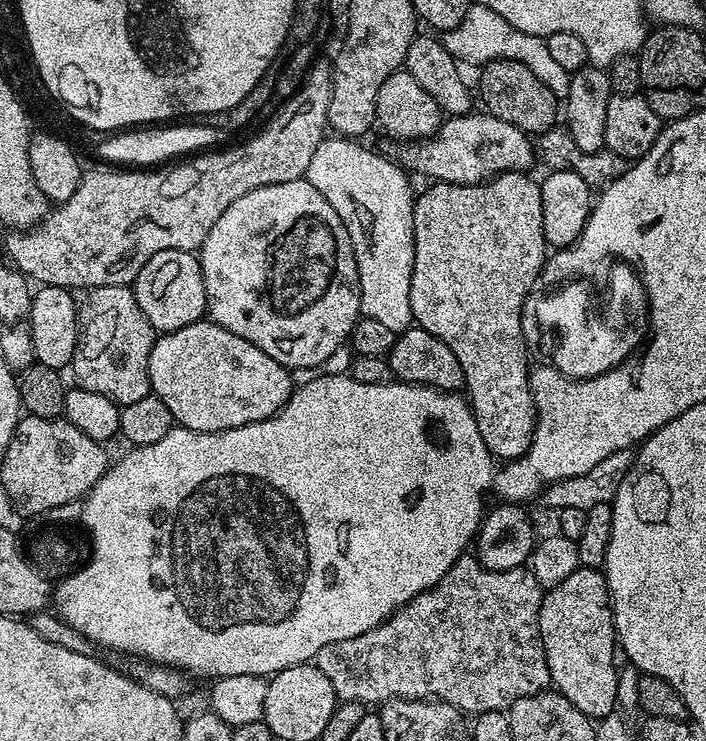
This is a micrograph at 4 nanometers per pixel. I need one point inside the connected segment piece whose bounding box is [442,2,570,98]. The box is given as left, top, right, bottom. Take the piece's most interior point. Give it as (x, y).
(482, 36)

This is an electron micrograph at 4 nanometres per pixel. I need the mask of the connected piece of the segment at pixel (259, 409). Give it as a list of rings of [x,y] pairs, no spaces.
[[[210,318],[182,326],[182,330],[157,335],[150,350],[148,373],[152,383],[151,395],[162,398],[166,410],[170,410],[173,421],[179,427],[195,432],[221,432],[262,422],[275,416],[276,411],[292,397],[294,391],[293,373],[289,369],[274,362],[270,354],[262,354],[262,350],[258,350],[254,342],[246,342],[246,338],[230,334],[230,330],[218,326]]]

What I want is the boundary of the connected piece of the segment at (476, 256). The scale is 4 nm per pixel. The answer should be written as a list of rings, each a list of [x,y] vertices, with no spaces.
[[[504,172],[504,173],[503,173],[503,174],[502,174],[502,175],[501,175],[501,176],[493,176],[493,177],[492,177],[492,179],[490,179],[490,180],[484,180],[484,181],[482,181],[482,183],[481,183],[481,184],[441,184],[441,183],[439,183],[439,182],[432,182],[432,183],[429,183],[429,184],[428,184],[428,185],[427,185],[427,186],[428,186],[428,187],[429,187],[429,188],[428,188],[428,189],[426,189],[426,190],[425,190],[425,192],[424,192],[424,193],[422,193],[422,194],[421,194],[421,196],[420,196],[420,193],[419,193],[419,195],[417,195],[417,196],[416,196],[416,197],[415,197],[415,200],[414,200],[414,270],[413,270],[413,271],[412,271],[412,277],[411,277],[411,278],[410,278],[410,310],[411,310],[411,311],[412,311],[412,318],[413,318],[413,321],[415,321],[415,323],[416,323],[416,324],[417,324],[417,325],[419,325],[419,327],[422,327],[422,328],[425,328],[425,330],[426,330],[426,331],[428,331],[428,332],[429,332],[429,333],[430,333],[430,334],[434,334],[434,338],[438,338],[438,339],[439,339],[439,340],[441,340],[441,341],[442,341],[442,342],[446,342],[446,346],[450,346],[450,350],[454,350],[454,358],[458,358],[458,363],[459,363],[459,364],[461,364],[461,366],[462,366],[462,374],[463,374],[463,375],[464,375],[464,388],[465,388],[465,389],[466,389],[466,399],[467,399],[467,401],[468,401],[468,403],[469,403],[469,404],[471,404],[471,405],[472,405],[472,413],[473,413],[473,414],[474,414],[474,418],[475,418],[475,419],[476,419],[476,421],[477,421],[477,422],[478,422],[478,434],[482,434],[482,442],[486,442],[486,450],[490,450],[490,451],[491,451],[491,452],[492,452],[492,454],[493,454],[493,457],[495,457],[495,459],[496,459],[496,460],[497,460],[497,461],[500,461],[500,462],[507,462],[507,461],[510,461],[510,460],[516,460],[516,459],[517,459],[517,458],[518,458],[518,457],[519,457],[519,456],[524,456],[524,455],[525,455],[525,454],[527,454],[527,453],[528,453],[528,447],[529,447],[529,446],[530,446],[530,445],[531,445],[531,444],[532,444],[532,435],[533,435],[533,434],[534,434],[534,430],[535,430],[535,429],[536,429],[536,403],[535,403],[535,402],[534,402],[534,398],[533,398],[533,397],[532,397],[532,386],[531,386],[531,383],[530,383],[530,367],[529,367],[529,368],[528,368],[528,352],[527,352],[527,350],[526,350],[526,349],[524,349],[524,316],[525,316],[525,320],[526,320],[526,308],[525,308],[525,312],[524,312],[524,299],[526,299],[526,298],[527,298],[527,296],[528,296],[528,291],[530,291],[530,290],[531,290],[531,288],[532,288],[532,287],[534,287],[534,286],[535,286],[535,284],[536,284],[536,279],[537,279],[537,280],[538,280],[538,281],[539,281],[539,280],[540,280],[540,279],[541,279],[541,276],[542,276],[542,273],[543,273],[543,271],[544,271],[544,261],[545,261],[545,259],[546,259],[546,245],[545,245],[545,242],[544,242],[544,231],[543,231],[543,230],[542,230],[542,194],[541,194],[541,193],[540,193],[540,186],[539,186],[539,183],[537,183],[537,181],[536,181],[536,180],[535,180],[535,179],[534,179],[534,180],[533,180],[533,181],[532,181],[532,180],[531,180],[531,178],[530,178],[530,177],[531,177],[531,175],[528,175],[528,174],[525,174],[525,173],[522,173],[522,172]]]

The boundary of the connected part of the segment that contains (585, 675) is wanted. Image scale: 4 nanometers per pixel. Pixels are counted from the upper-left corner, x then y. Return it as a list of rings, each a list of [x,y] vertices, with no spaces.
[[[579,566],[558,586],[545,591],[538,626],[555,691],[561,692],[586,717],[610,715],[617,707],[618,664],[612,661],[612,655],[618,652],[618,641],[612,625],[608,579],[603,571]]]

